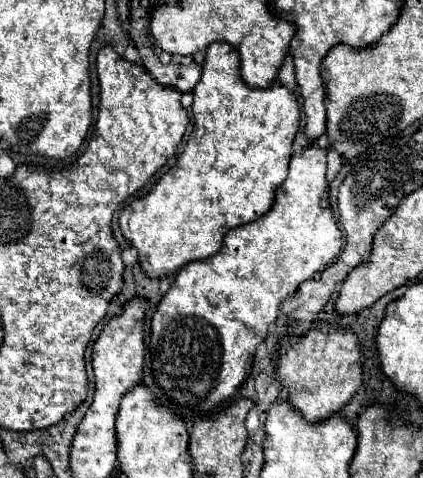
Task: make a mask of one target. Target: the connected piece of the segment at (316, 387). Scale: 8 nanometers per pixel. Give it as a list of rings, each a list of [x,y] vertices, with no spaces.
[[[315,323],[303,337],[291,337],[283,345],[277,365],[277,379],[287,387],[287,401],[303,415],[307,423],[321,423],[339,413],[361,385],[361,353],[353,331],[341,333],[329,325]]]

